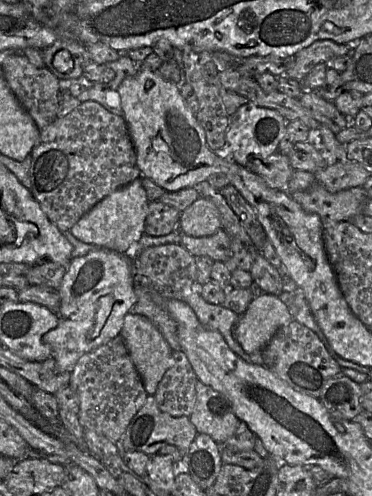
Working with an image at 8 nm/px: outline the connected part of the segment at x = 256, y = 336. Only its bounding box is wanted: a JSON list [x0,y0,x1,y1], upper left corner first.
[234,293,292,354]

